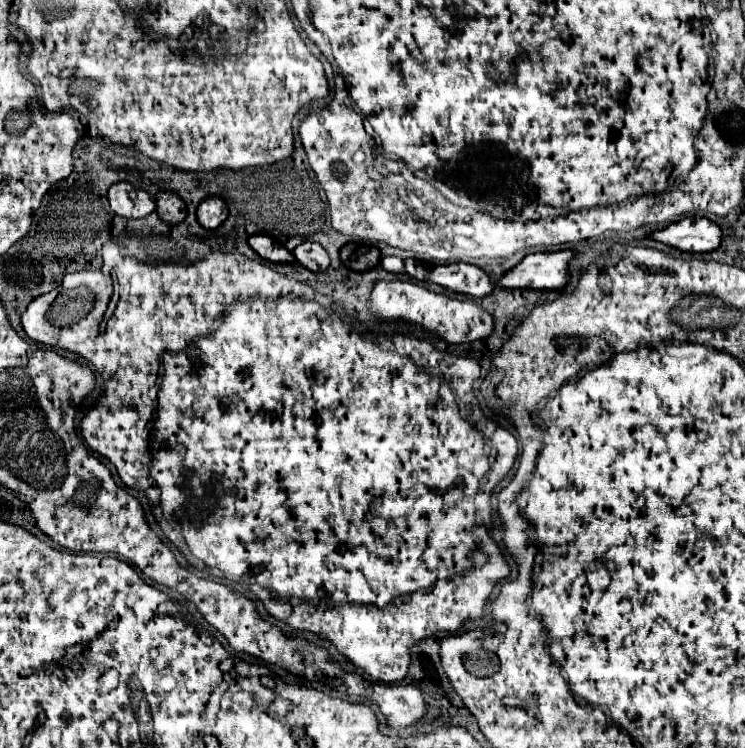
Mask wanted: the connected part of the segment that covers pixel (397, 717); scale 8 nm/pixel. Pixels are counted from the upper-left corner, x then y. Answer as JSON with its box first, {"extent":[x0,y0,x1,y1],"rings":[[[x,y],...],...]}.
{"extent":[364,684,426,730],"rings":[[[368,684],[364,698],[374,700],[386,716],[386,724],[396,730],[418,724],[426,716],[424,696],[414,686]]]}

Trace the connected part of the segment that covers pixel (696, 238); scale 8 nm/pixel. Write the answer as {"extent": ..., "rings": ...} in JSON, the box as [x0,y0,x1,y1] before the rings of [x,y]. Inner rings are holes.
{"extent":[648,218,722,252],"rings":[[[682,218],[664,230],[648,234],[648,238],[680,252],[712,252],[720,246],[722,230],[708,218]]]}

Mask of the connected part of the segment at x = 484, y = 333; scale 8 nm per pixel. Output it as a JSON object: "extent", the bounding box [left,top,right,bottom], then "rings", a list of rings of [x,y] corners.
{"extent":[372,280,494,344],"rings":[[[380,280],[376,282],[372,296],[372,312],[384,320],[408,320],[414,324],[424,326],[426,330],[436,332],[440,338],[444,338],[448,344],[466,344],[466,342],[474,342],[474,340],[482,340],[488,338],[494,328],[494,316],[488,314],[484,308],[476,306],[472,300],[456,300],[456,298],[448,298],[446,294],[436,294],[430,292],[422,286],[410,284],[410,282],[402,282],[402,280]]]}

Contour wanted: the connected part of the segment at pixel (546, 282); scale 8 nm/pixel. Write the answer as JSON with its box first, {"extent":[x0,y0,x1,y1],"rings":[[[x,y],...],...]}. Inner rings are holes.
{"extent":[498,250,574,290],"rings":[[[572,250],[528,254],[516,268],[506,272],[498,284],[504,288],[562,290],[570,282],[568,264],[574,254]]]}

